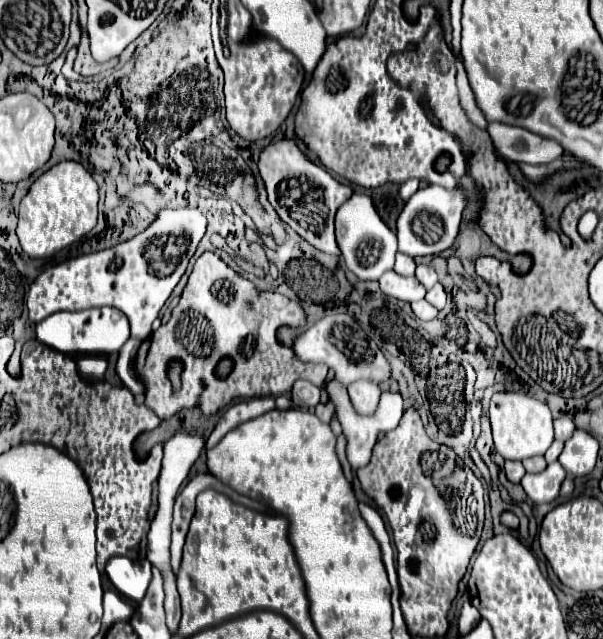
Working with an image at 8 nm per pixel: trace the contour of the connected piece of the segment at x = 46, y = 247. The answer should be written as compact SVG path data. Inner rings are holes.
M60 161L40 175L18 211L18 239L30 257L52 257L94 229L98 219L98 185L92 173L76 161Z

